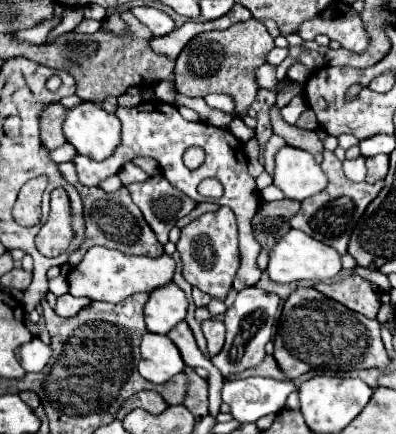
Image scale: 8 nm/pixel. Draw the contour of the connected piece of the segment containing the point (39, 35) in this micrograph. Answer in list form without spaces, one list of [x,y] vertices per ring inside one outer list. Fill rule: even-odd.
[[[53,16],[53,18],[49,18],[49,20],[43,22],[43,24],[37,24],[37,26],[33,26],[33,28],[27,28],[27,30],[19,32],[17,36],[19,36],[21,40],[31,42],[31,44],[45,44],[49,32],[51,32],[59,22],[61,22],[61,18],[59,18],[59,16]]]

